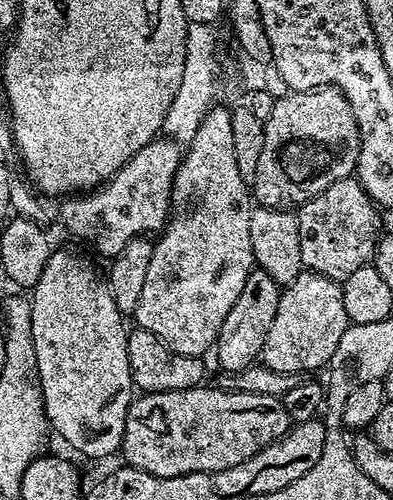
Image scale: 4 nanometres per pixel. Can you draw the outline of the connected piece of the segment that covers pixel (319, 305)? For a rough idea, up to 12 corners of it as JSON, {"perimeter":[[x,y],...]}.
{"perimeter":[[302,272],[278,300],[263,365],[323,371],[350,325],[335,278]]}

